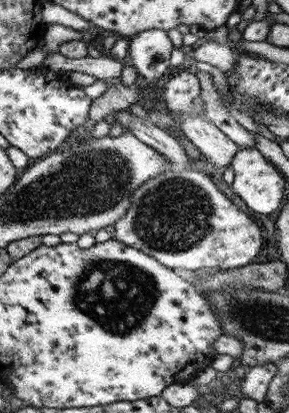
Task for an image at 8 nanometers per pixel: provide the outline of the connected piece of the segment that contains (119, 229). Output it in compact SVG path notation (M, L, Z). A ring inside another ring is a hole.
M169 167L141 184L114 225L112 239L141 250L168 268L224 271L247 265L258 254L262 236L258 226L242 214L206 175Z

